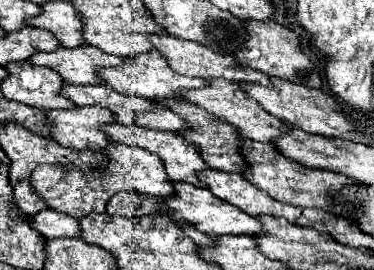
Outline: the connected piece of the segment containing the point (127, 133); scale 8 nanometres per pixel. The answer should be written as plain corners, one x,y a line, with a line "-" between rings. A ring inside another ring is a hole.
112,122
112,124
106,124
102,128
102,132
114,140
114,142
124,142
124,144
132,144
132,146
140,146
140,148
146,148
148,152
156,154
162,162
164,162
164,168
166,168
166,174
172,182
188,182
188,184
194,184
194,186
204,186
196,172
198,170
204,170
208,168
206,164
202,164
202,158
198,158
198,152
194,148
194,144
186,142
184,138
176,136
174,132
162,132
162,130
146,130
146,128
140,128
140,126
126,126
126,124
120,124
120,122

